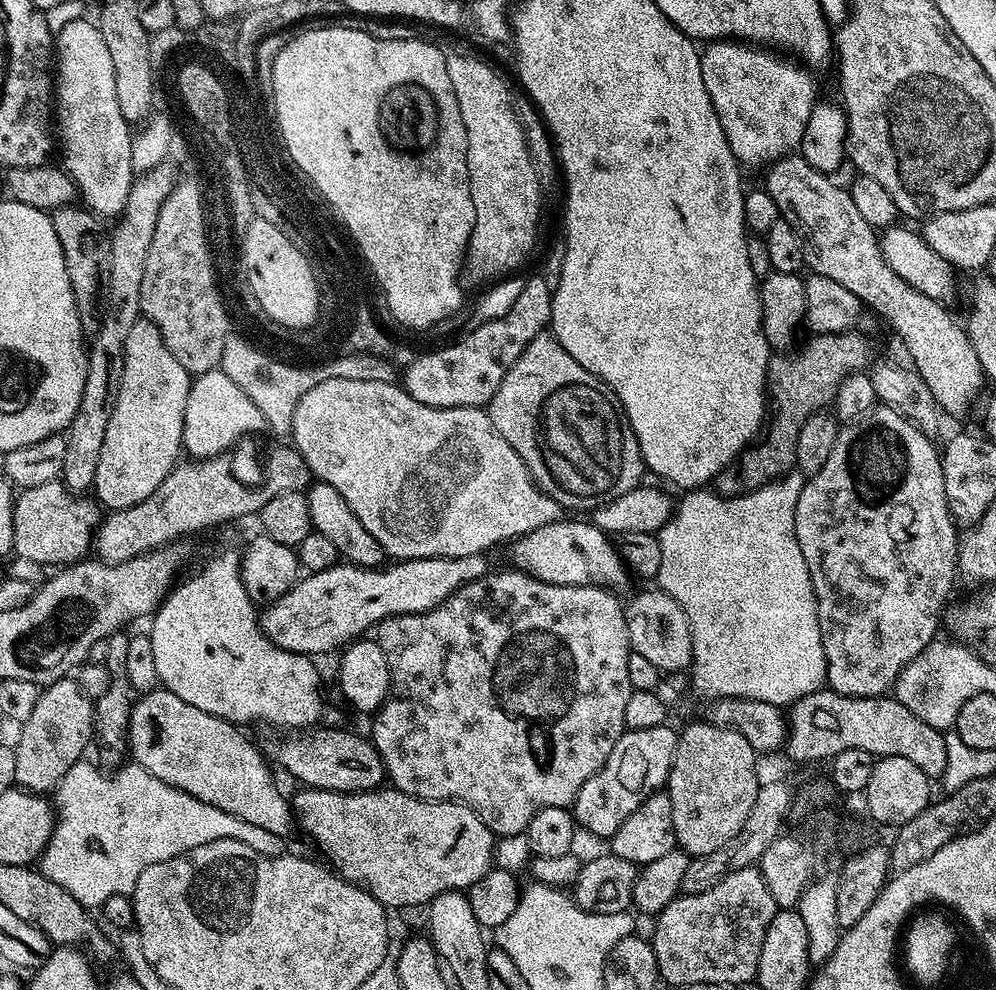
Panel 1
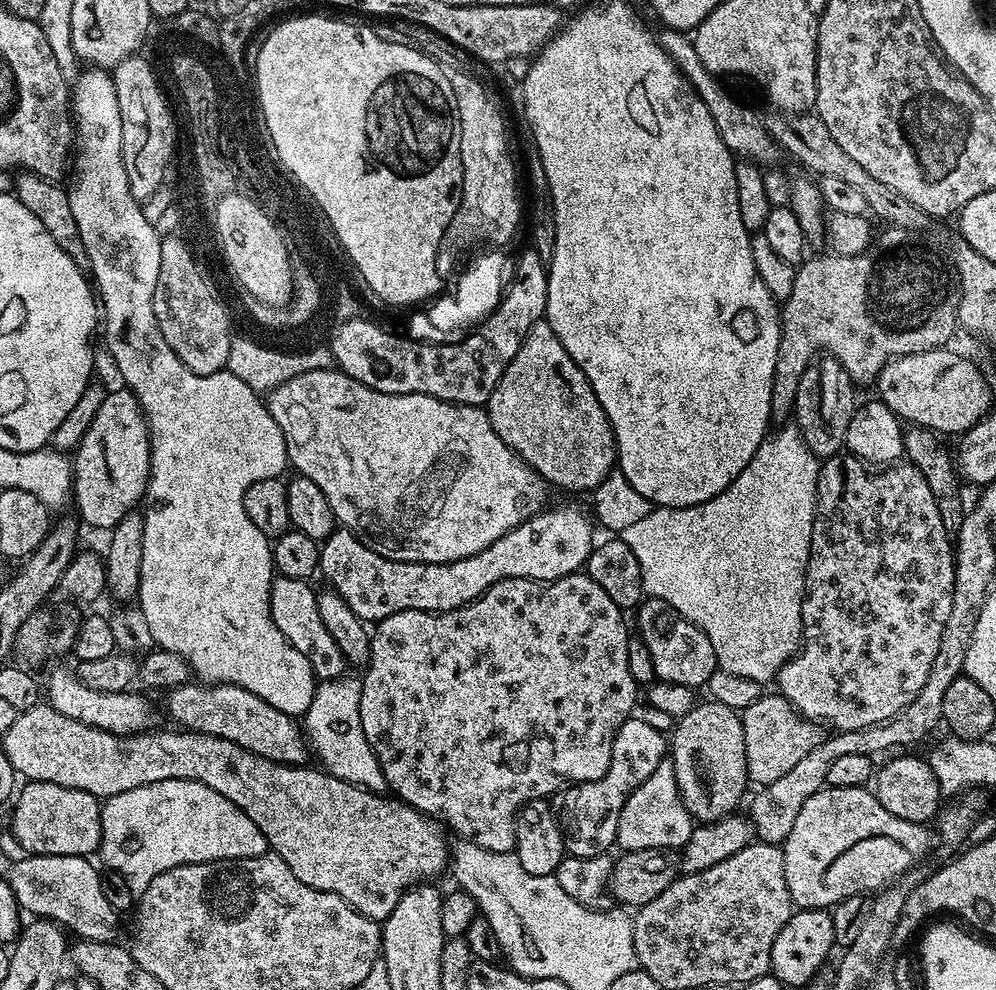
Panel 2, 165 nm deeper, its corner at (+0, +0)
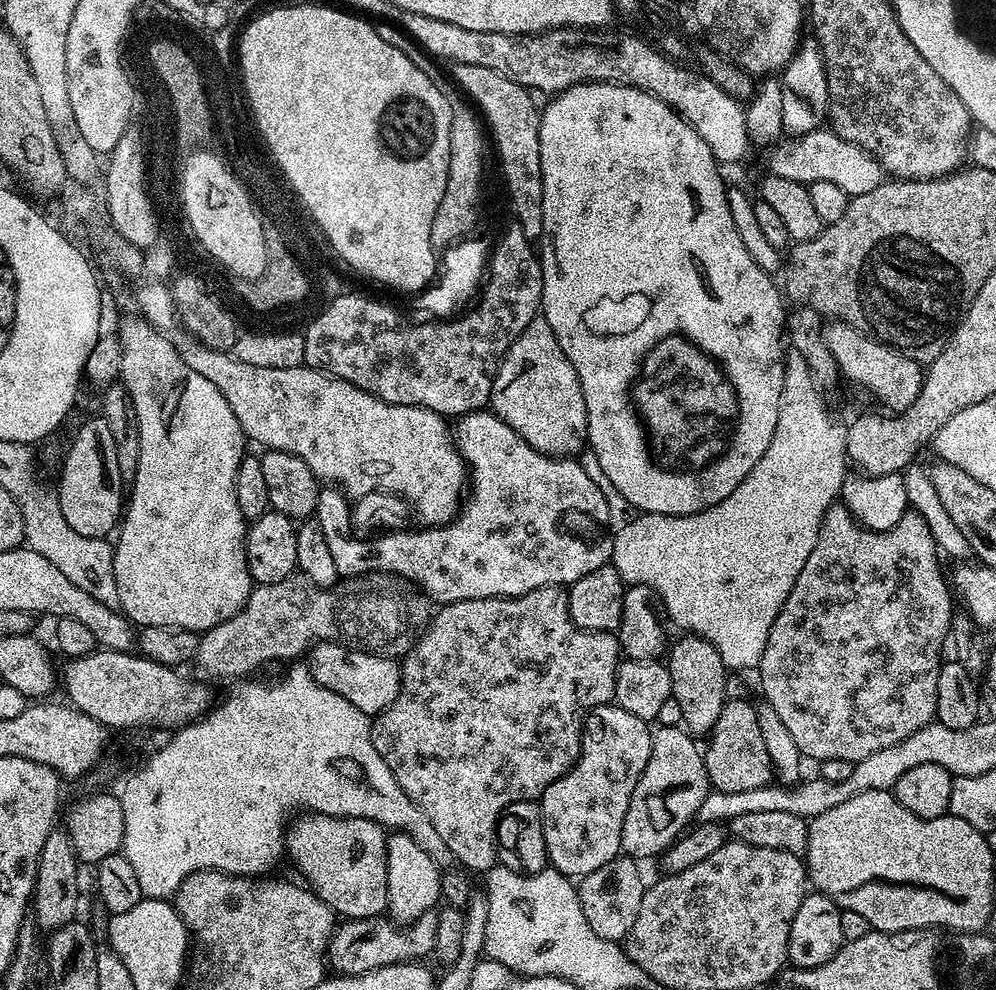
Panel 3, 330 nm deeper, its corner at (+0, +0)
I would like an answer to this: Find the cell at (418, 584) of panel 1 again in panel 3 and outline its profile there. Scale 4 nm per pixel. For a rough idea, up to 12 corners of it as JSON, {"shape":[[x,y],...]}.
{"shape":[[491,410],[454,424],[470,491],[438,528],[314,519],[341,577],[429,601],[571,586],[611,561],[608,500],[579,459]]}

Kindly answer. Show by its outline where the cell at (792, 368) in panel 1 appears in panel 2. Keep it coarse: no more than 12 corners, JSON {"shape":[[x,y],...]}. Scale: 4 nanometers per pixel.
{"shape":[[885,227],[783,297],[772,420],[821,354],[853,385],[958,332],[958,280]]}

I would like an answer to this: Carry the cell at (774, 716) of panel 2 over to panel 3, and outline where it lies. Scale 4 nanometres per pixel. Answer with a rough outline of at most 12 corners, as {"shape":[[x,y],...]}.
{"shape":[[725,699],[703,749],[729,794],[773,783],[751,699]]}

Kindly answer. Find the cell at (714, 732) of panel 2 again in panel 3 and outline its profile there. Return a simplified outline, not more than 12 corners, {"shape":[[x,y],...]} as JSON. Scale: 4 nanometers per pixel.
{"shape":[[695,634],[666,653],[683,727],[700,738],[722,714],[729,673]]}

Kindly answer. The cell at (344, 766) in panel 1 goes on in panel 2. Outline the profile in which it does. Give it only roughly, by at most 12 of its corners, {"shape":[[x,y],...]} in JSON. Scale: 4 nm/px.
{"shape":[[242,686],[171,689],[181,729],[279,764],[310,756],[301,725]]}

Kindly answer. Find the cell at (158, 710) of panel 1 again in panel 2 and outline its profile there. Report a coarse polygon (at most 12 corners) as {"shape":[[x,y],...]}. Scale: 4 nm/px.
{"shape":[[68,668],[46,680],[58,714],[119,736],[157,727],[139,691],[102,692]]}

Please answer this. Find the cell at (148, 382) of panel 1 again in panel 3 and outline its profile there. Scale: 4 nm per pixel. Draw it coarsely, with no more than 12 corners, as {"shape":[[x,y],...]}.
{"shape":[[86,421],[64,456],[62,515],[117,531],[126,496],[110,426]]}

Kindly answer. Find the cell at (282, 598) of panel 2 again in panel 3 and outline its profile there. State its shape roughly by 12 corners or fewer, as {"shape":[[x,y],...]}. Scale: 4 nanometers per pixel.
{"shape":[[315,644],[306,667],[369,718],[400,693],[400,664]]}

